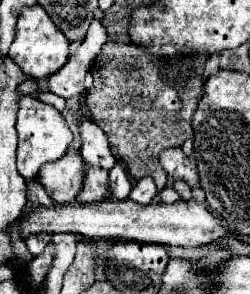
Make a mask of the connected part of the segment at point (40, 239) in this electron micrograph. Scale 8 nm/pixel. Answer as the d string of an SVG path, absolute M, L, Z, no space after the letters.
M39 232L39 234L31 234L25 238L27 248L31 250L31 254L41 254L41 250L45 248L45 244L49 244L53 238L51 232Z

